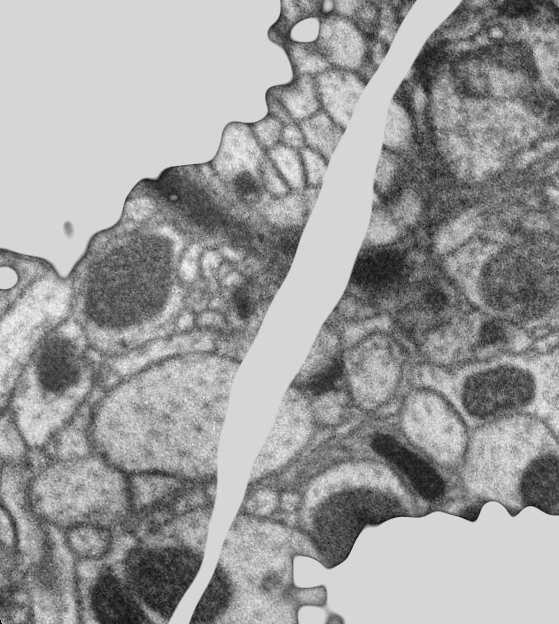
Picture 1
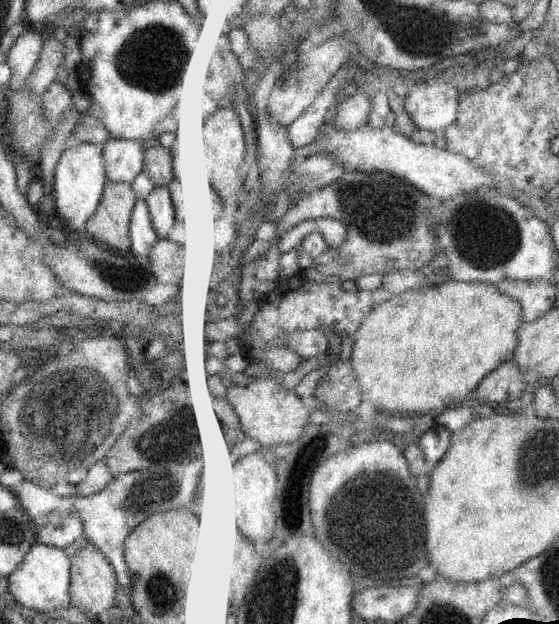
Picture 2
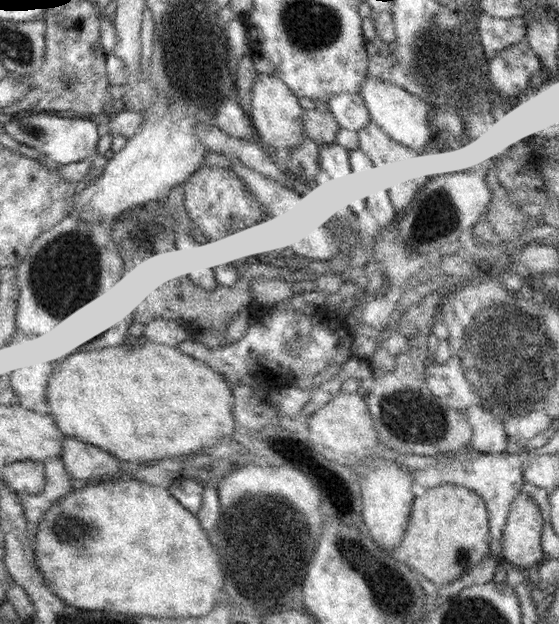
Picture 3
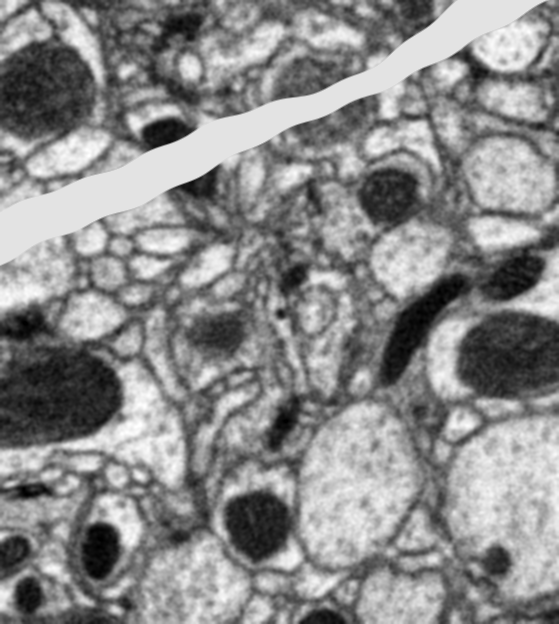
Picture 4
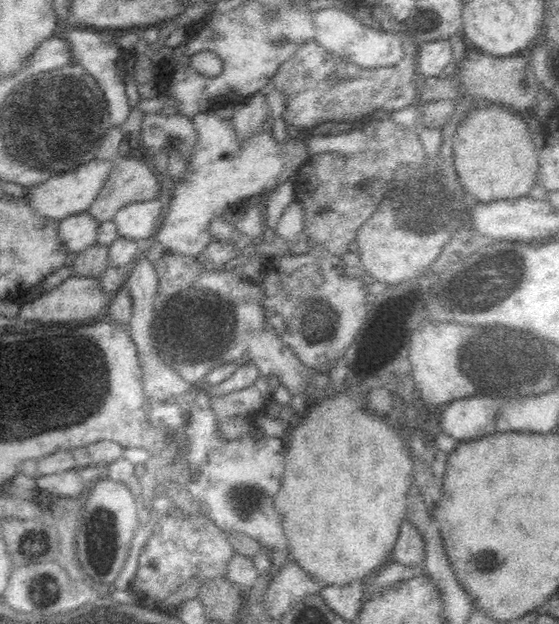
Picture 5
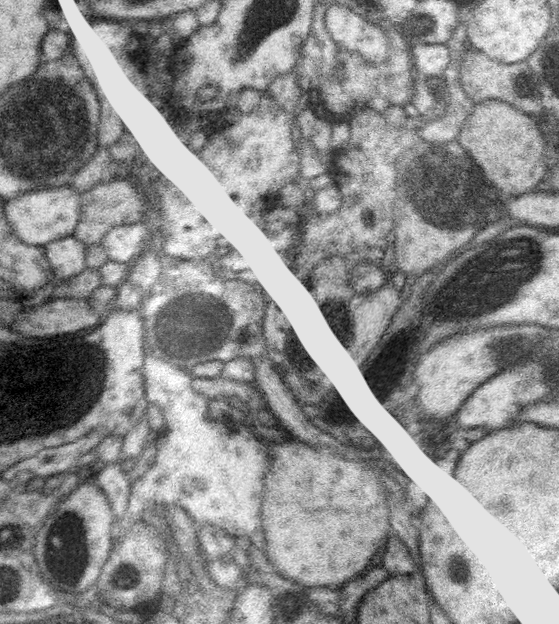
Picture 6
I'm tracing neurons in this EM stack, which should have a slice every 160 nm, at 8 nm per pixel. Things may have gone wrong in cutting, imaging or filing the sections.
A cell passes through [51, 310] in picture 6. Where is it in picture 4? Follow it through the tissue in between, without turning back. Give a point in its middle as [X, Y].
[92, 315]

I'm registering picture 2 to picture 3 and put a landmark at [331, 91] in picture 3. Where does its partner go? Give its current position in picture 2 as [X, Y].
[140, 128]

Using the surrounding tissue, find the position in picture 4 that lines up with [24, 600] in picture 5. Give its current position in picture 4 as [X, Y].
[8, 599]

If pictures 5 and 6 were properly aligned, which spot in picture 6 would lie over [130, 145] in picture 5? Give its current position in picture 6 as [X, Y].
[122, 159]

